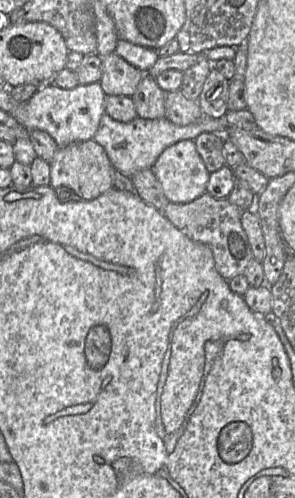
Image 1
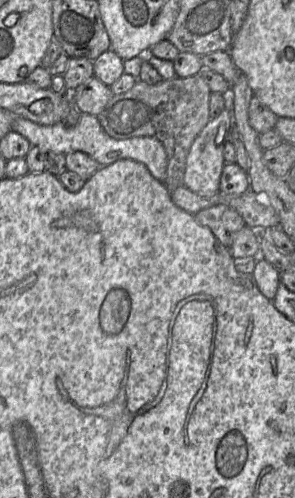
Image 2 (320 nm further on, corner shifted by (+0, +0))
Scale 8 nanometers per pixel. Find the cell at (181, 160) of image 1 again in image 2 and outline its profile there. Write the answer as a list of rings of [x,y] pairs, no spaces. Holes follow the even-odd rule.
[[[231,107],[225,108],[220,115],[211,119],[193,141],[186,158],[183,185],[201,196],[213,196],[220,192],[220,177],[224,165],[224,145],[230,140],[230,128],[234,124]]]

